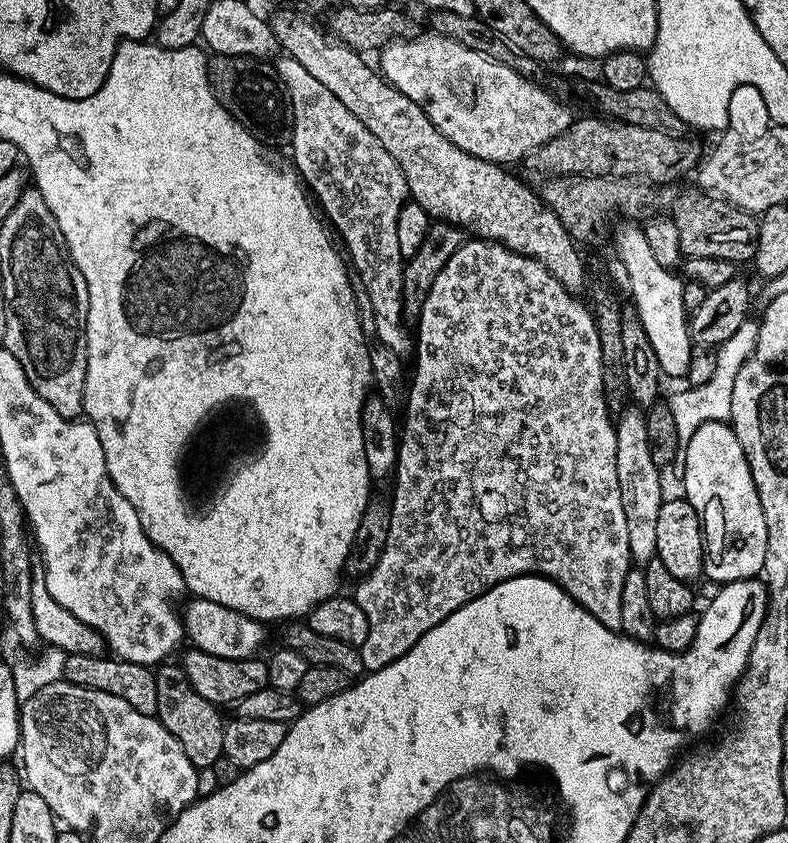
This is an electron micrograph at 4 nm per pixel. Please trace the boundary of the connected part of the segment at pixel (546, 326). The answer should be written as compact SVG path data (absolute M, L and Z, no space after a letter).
M465 239L464 243L456 249L454 258L450 258L450 262L446 262L446 266L442 266L438 278L434 278L434 286L430 286L430 294L426 294L426 302L418 317L420 329L417 332L415 329L414 332L416 373L413 374L412 380L410 376L410 387L406 392L406 407L403 409L403 412L405 411L404 420L402 416L402 431L399 433L400 453L396 459L394 473L396 489L393 490L392 496L390 495L392 513L390 514L390 530L386 534L386 546L376 565L362 577L357 583L360 585L357 586L356 592L354 591L354 599L358 602L358 606L362 606L362 614L366 614L366 622L368 623L366 642L362 642L359 649L365 673L382 670L382 666L394 662L399 656L410 651L418 642L418 638L422 638L422 634L426 634L426 630L441 624L451 612L458 610L475 596L480 596L486 590L490 590L498 582L506 582L515 576L545 576L547 580L553 580L554 583L559 584L562 590L566 590L566 594L570 594L570 598L574 598L574 602L578 602L587 612L594 614L594 618L598 618L598 622L602 622L602 626L613 630L619 629L622 622L622 582L626 580L628 569L633 567L634 561L630 554L630 542L626 538L626 514L622 514L622 490L618 482L618 462L616 461L616 425L613 413L608 410L602 386L602 346L596 329L596 318L592 315L589 305L585 301L583 304L580 299L579 295L568 292L566 286L562 286L562 282L558 282L558 278L554 278L554 274L550 274L550 270L546 270L546 266L542 266L534 258L518 254L494 240Z

